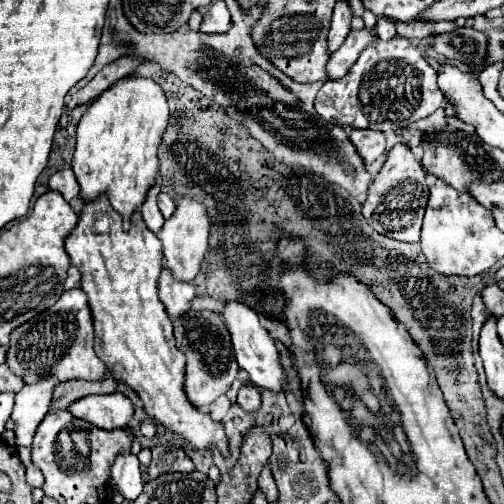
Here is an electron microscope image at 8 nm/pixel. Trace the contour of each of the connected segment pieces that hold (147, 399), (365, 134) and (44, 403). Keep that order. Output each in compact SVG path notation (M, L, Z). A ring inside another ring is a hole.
M99 196L83 206L77 228L65 238L65 250L73 266L81 272L81 288L91 306L95 354L111 368L113 378L135 390L143 402L145 414L161 422L185 444L195 450L211 450L213 446L223 458L229 458L229 438L223 424L195 408L185 394L187 360L175 346L169 318L177 318L191 308L195 286L171 280L167 268L163 270L159 238L143 224L141 212L135 212L131 228L125 232L121 228L121 216L111 208L105 196ZM165 310L169 310L169 314Z
M353 130L351 142L359 148L359 154L363 156L365 164L371 164L385 152L385 134L375 130Z
M41 380L37 384L27 384L15 394L15 406L11 420L15 422L17 440L33 440L35 428L45 418L51 402L53 386L59 380Z

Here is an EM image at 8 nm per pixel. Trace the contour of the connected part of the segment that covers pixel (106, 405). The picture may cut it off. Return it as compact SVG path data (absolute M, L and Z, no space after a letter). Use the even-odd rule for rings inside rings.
M121 392L105 396L85 396L83 400L77 400L69 410L75 418L83 418L103 430L125 428L135 412L133 402Z

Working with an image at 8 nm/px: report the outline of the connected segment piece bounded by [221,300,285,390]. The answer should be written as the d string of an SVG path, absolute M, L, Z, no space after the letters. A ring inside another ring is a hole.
M231 300L231 302L225 302L221 316L225 320L229 334L231 334L231 342L233 342L233 348L235 348L239 368L245 368L249 372L251 382L255 386L267 388L267 390L281 390L283 382L285 382L285 374L283 374L283 368L279 364L279 352L277 352L275 342L269 336L269 332L261 326L257 312L253 312L251 308L247 308L241 302Z

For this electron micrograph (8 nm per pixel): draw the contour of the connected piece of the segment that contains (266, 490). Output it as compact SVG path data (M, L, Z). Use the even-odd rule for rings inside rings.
M265 466L265 468L261 470L259 490L265 494L265 500L267 500L267 502L275 502L275 500L277 500L277 486L275 486L275 480L273 480L273 476L271 476L269 466Z

